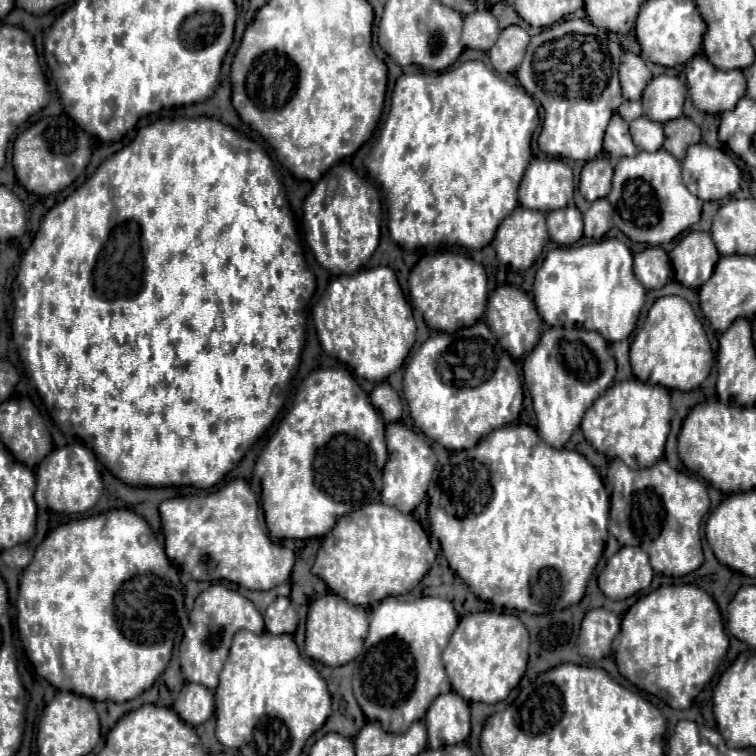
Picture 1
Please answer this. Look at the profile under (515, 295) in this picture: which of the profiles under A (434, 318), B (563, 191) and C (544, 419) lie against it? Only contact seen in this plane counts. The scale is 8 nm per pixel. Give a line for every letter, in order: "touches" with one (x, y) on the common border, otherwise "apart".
A: touches (486, 306)
B: apart
C: touches (536, 344)

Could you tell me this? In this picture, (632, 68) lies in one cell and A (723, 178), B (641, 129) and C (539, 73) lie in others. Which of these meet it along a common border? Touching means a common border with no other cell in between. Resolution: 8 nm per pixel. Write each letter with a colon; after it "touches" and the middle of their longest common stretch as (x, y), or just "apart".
A: apart
B: apart
C: touches (618, 77)

